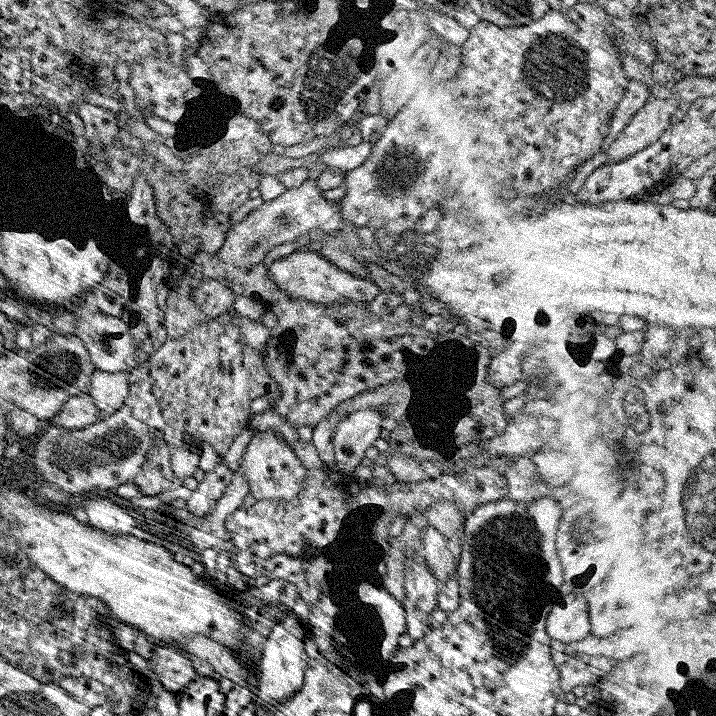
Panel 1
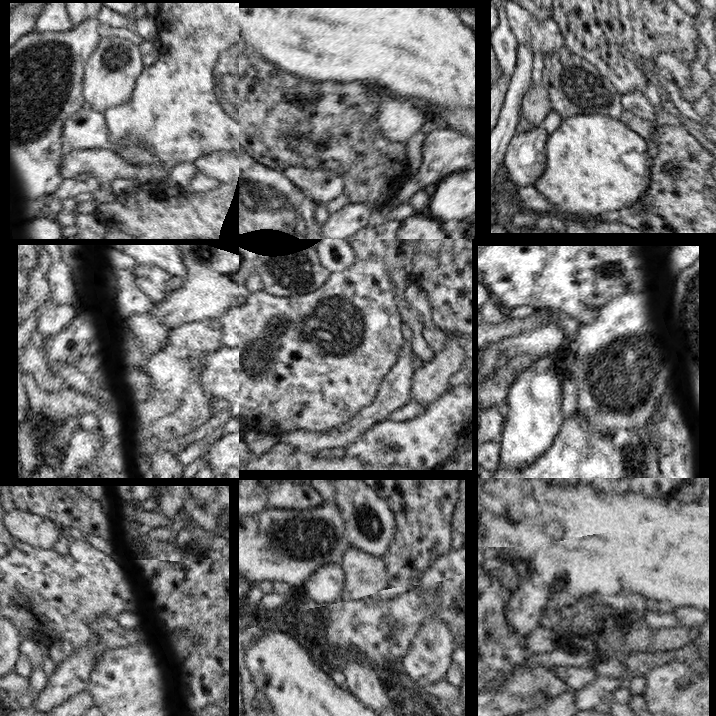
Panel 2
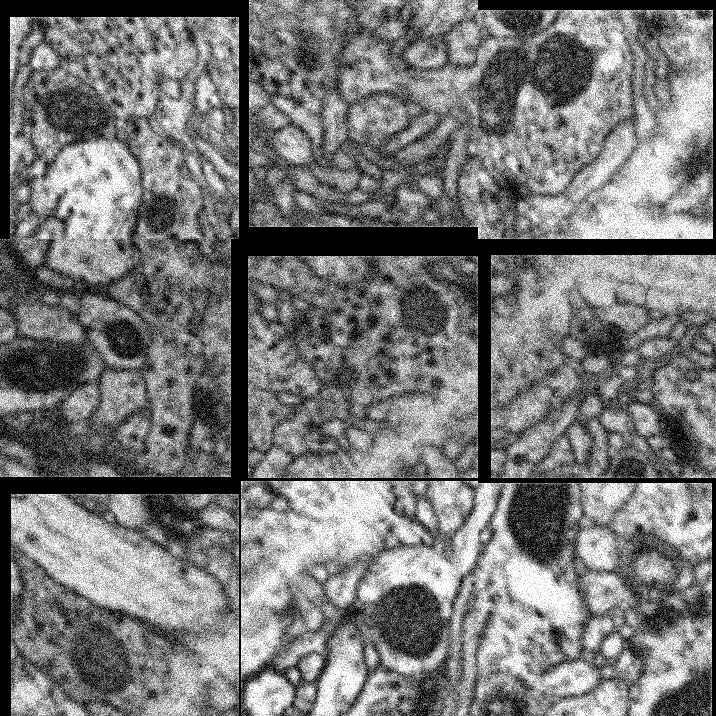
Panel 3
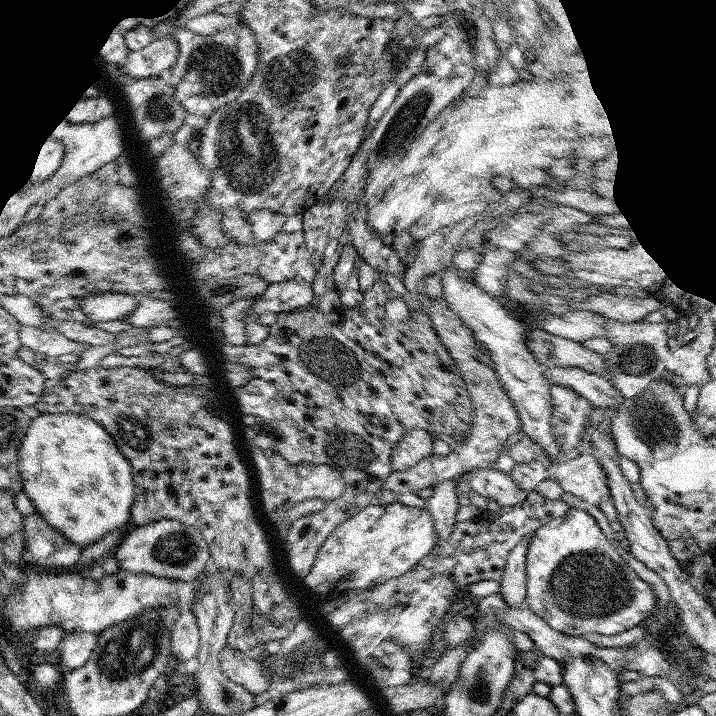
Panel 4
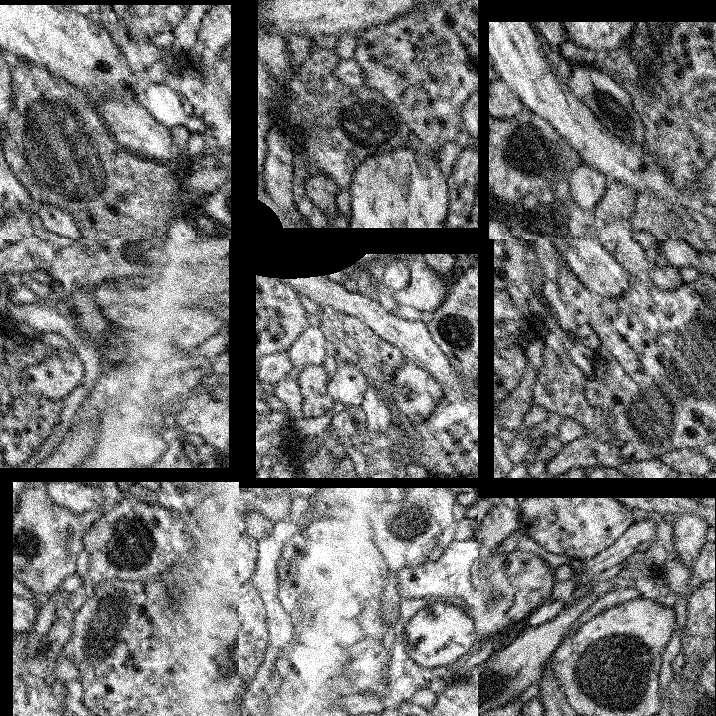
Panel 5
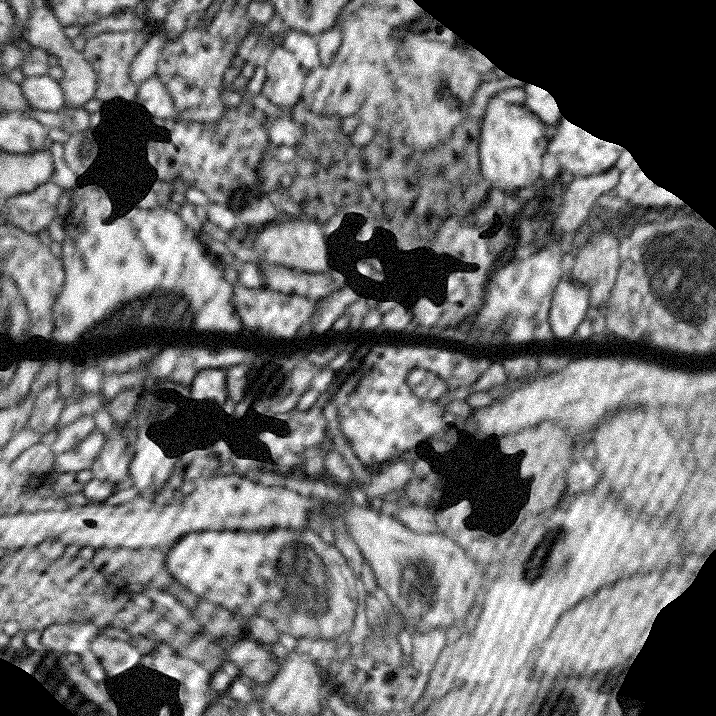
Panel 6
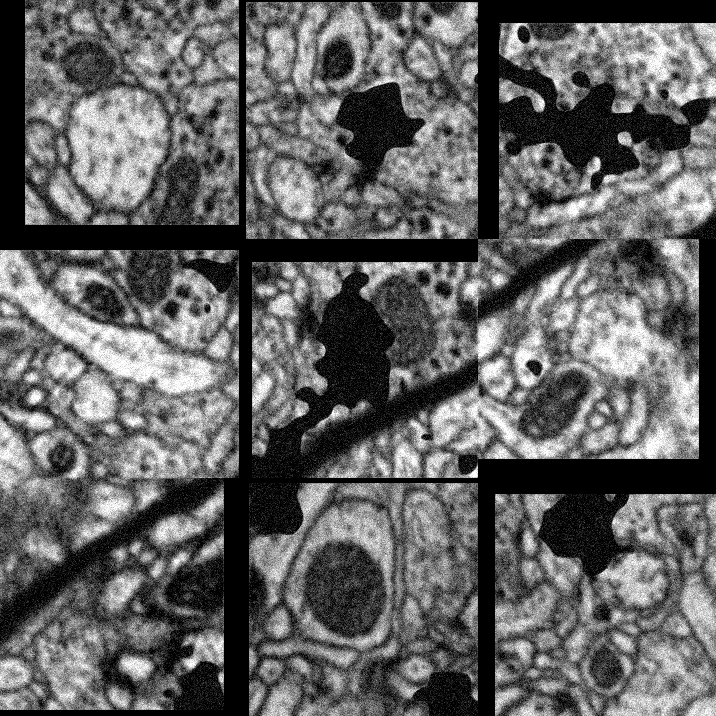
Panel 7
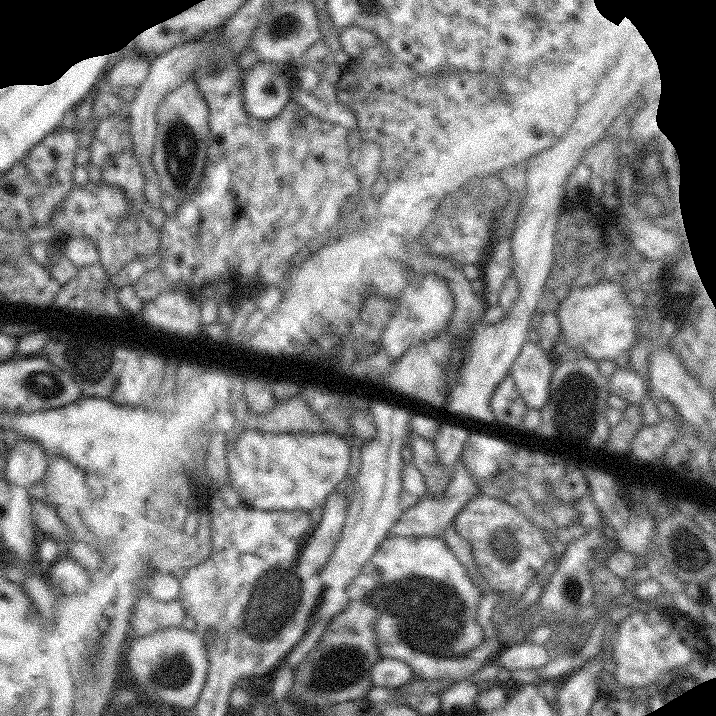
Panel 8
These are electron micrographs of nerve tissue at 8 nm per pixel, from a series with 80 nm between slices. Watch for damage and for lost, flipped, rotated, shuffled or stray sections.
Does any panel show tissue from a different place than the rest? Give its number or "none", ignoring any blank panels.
6

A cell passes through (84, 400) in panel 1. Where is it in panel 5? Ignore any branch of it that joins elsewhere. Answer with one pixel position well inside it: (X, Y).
(585, 187)

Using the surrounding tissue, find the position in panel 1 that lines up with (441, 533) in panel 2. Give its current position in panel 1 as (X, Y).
(165, 326)

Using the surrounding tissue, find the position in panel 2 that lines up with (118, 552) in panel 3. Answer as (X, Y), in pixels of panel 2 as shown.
(343, 715)

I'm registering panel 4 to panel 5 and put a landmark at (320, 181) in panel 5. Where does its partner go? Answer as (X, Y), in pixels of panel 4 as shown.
(1, 510)

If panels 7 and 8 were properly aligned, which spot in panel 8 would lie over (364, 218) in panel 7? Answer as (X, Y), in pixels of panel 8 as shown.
(245, 317)

